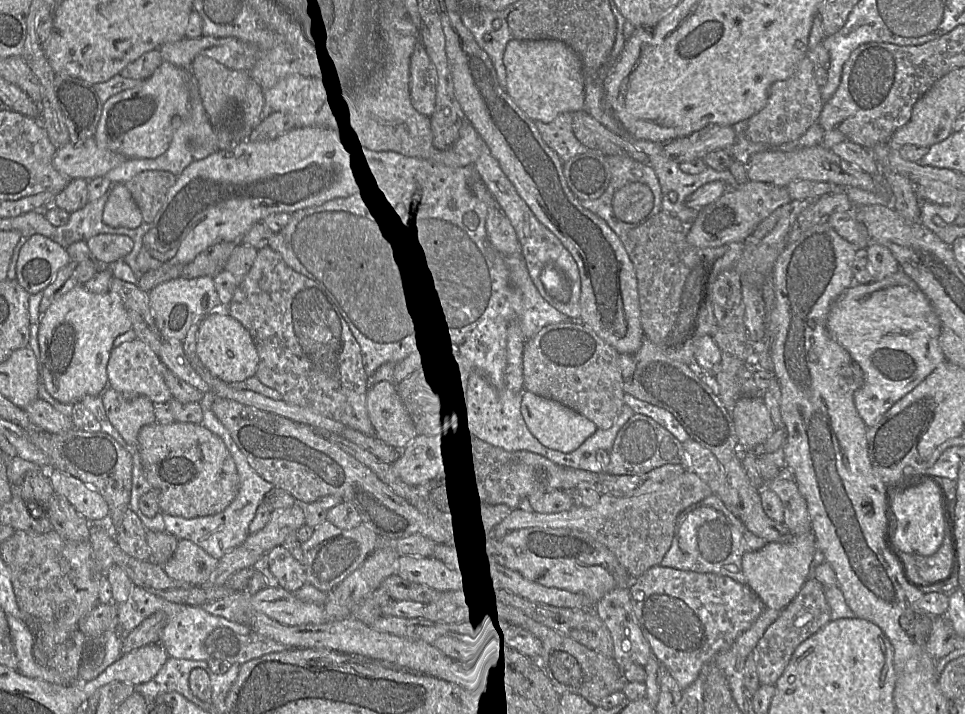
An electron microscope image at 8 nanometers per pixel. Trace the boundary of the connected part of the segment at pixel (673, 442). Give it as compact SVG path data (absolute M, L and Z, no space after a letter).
M634 413L621 427L608 454L610 461L607 474L610 475L639 476L671 464L679 464L692 471L692 465L682 443L656 421L641 414Z

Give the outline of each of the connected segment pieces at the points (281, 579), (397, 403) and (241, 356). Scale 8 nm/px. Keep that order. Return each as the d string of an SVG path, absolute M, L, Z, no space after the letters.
M282 545L276 546L265 555L266 565L278 580L279 586L294 593L306 583L303 565Z
M381 381L369 388L366 408L376 437L385 444L401 451L418 436L395 384Z
M224 310L206 315L199 324L196 336L196 352L209 372L226 384L233 384L256 376L259 355L249 331Z

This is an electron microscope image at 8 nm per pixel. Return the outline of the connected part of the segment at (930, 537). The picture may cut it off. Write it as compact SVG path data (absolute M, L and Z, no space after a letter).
M926 482L896 495L892 501L892 510L896 520L893 542L900 552L907 555L931 556L939 549L946 527L939 493L934 484Z

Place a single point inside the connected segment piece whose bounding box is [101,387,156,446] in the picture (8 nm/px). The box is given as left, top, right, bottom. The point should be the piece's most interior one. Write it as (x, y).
(127, 415)

